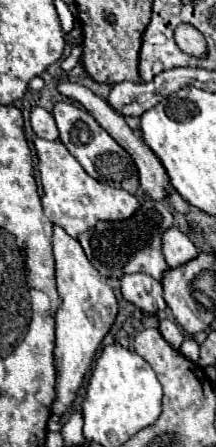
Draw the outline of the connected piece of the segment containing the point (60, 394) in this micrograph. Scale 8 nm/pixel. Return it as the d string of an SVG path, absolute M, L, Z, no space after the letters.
M54 225L52 247L62 305L56 313L56 399L50 407L50 413L64 415L76 401L78 389L84 383L84 375L88 373L104 335L110 331L116 319L118 303L112 287L88 261L78 239L70 237L60 225Z

